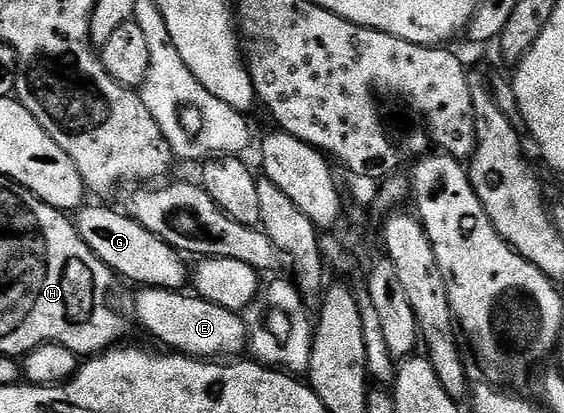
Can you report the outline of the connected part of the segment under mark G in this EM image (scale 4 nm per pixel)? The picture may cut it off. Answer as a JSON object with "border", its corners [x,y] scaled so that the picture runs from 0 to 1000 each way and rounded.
{"border":[[[147,499],[131,516],[133,554],[144,567],[144,576],[151,586],[151,596],[158,596],[158,605],[165,605],[165,615],[172,615],[172,625],[179,625],[179,634],[186,634],[186,644],[193,644],[206,671],[234,678],[239,692],[255,697],[300,697],[317,702],[326,695],[324,685],[333,685],[335,649],[332,659],[333,632],[312,605],[301,600],[293,584],[278,576],[264,557],[257,557],[257,547],[250,547],[250,538],[243,538],[236,525],[227,523],[223,511],[209,508],[202,513],[197,504],[154,504]]]}

